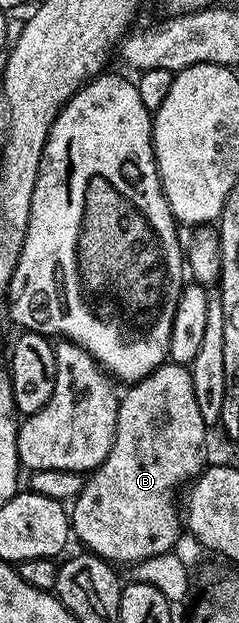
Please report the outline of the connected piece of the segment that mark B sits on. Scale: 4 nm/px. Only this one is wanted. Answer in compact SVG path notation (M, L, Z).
M165 362L129 388L132 389L120 396L118 426L110 454L87 477L84 489L70 504L71 535L75 539L77 536L91 555L101 556L116 566L135 566L146 558L167 556L175 549L172 547L182 533L178 493L204 471L204 451L208 448L209 429L202 422L198 401L194 399L192 373L185 365Z

